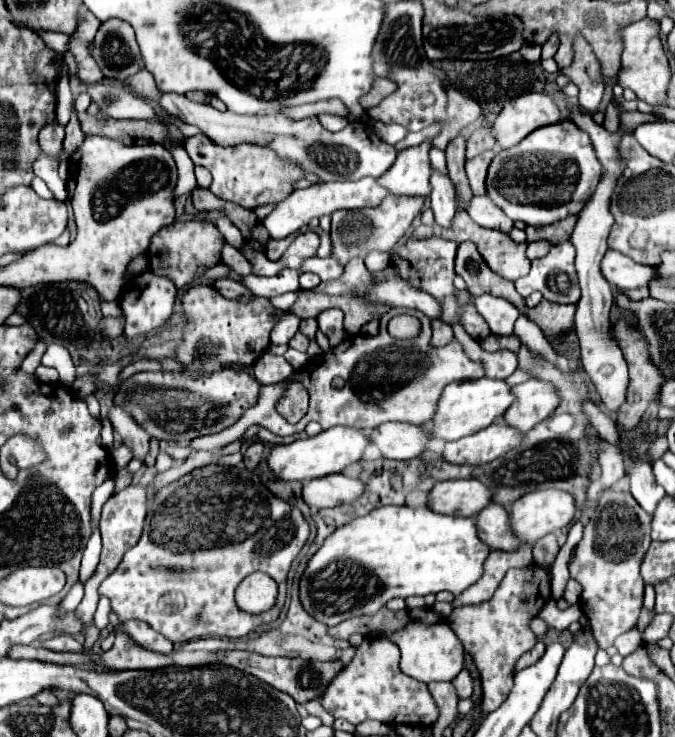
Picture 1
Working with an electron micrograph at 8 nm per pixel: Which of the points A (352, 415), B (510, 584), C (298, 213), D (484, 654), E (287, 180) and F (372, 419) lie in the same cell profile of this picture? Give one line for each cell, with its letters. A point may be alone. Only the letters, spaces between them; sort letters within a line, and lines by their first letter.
A F
B D
C
E

